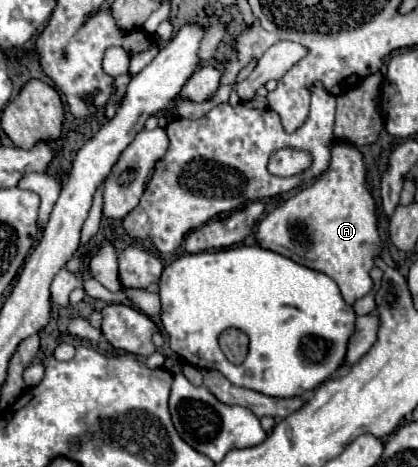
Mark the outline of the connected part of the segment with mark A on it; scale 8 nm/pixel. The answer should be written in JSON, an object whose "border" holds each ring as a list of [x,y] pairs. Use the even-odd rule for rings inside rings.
{"border":[[[334,143],[330,169],[296,197],[270,211],[256,231],[256,245],[280,253],[298,265],[320,271],[336,281],[348,305],[372,289],[370,269],[380,251],[374,199],[366,189],[366,167],[360,151],[346,143]]]}

